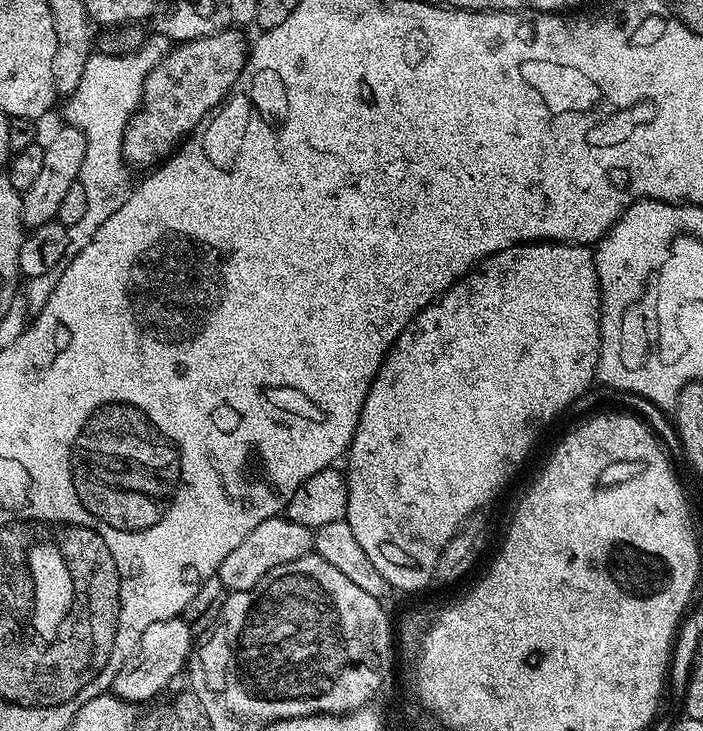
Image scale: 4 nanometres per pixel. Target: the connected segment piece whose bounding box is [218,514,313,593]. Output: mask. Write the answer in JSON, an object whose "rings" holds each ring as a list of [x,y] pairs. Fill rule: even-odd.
{"rings":[[[281,514],[271,516],[266,522],[254,526],[246,538],[235,548],[231,554],[226,554],[218,573],[221,589],[229,593],[250,590],[274,566],[286,566],[286,562],[294,562],[298,558],[309,555],[312,552],[313,529],[306,526],[298,526],[298,522],[290,522],[288,517]]]}

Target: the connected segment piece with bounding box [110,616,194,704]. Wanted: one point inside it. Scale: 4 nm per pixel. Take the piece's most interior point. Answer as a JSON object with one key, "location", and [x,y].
{"location":[165,646]}

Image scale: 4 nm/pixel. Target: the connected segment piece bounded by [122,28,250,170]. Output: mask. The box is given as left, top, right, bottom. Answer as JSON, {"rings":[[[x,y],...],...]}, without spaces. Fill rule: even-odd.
{"rings":[[[228,28],[224,32],[169,47],[158,66],[150,70],[140,95],[140,107],[133,112],[124,131],[122,155],[125,164],[143,170],[159,165],[175,153],[181,141],[191,136],[198,125],[208,119],[244,72],[250,44],[244,41],[242,33]]]}

